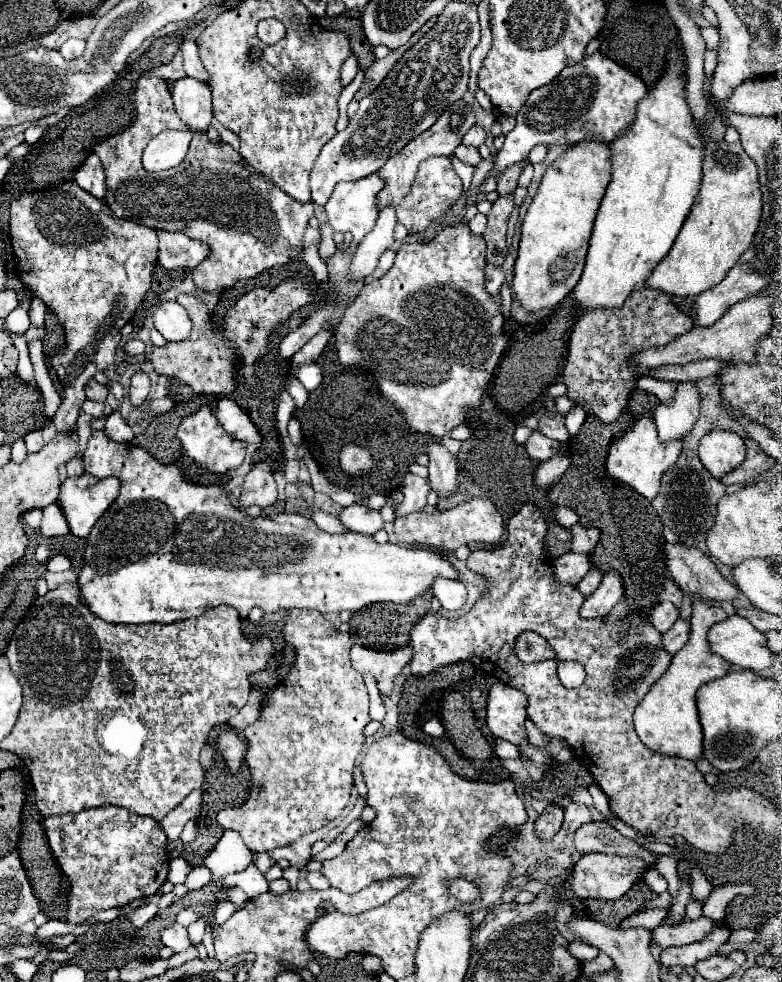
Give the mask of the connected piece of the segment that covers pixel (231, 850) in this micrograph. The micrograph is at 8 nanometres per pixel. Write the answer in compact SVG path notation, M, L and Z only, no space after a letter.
M226 830L214 850L206 856L202 866L210 868L214 876L212 880L214 884L218 884L218 880L226 878L228 874L244 870L252 862L252 856L252 850L244 844L240 834L234 830Z

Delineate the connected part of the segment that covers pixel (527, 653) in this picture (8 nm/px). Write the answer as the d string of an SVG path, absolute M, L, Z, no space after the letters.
M532 630L522 632L522 634L516 638L514 652L516 652L518 660L524 662L524 664L554 658L554 650L550 648L550 644L548 644L540 634L536 634L536 632L532 632Z

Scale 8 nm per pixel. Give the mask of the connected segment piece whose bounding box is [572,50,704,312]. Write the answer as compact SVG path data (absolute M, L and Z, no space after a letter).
M670 50L668 72L638 104L634 124L610 142L612 180L594 222L584 272L572 290L576 310L590 312L596 308L622 308L630 292L636 290L636 286L642 284L652 274L652 268L656 268L656 264L668 254L700 188L702 150L702 136L698 134L690 108L684 100L684 56L680 50Z

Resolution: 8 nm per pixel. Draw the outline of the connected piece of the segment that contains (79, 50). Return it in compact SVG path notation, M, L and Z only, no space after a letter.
M70 38L62 44L60 48L60 54L66 58L66 60L72 60L72 58L78 58L80 54L84 54L84 40L78 40L78 38Z

